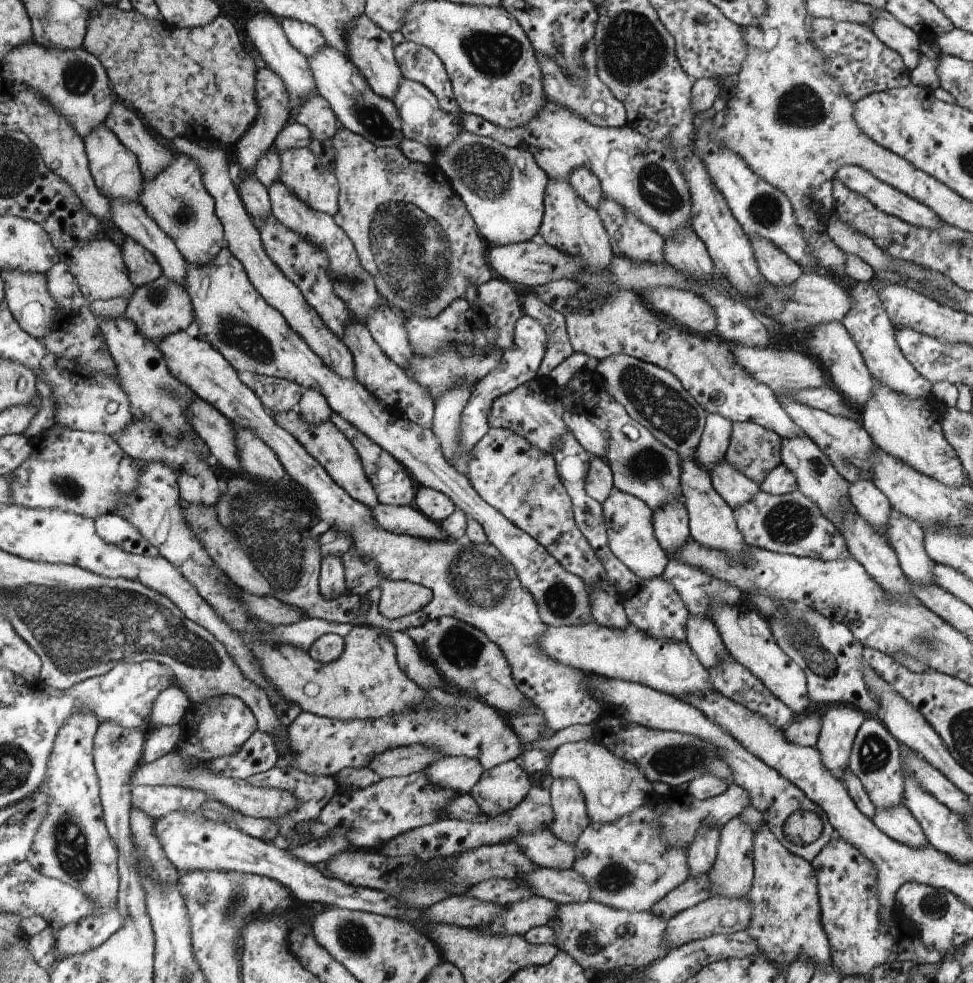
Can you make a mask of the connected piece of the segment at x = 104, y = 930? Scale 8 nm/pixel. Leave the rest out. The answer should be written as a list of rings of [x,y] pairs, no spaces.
[[[116,906],[107,913],[88,915],[62,928],[53,929],[58,960],[94,950],[124,924],[125,918]]]

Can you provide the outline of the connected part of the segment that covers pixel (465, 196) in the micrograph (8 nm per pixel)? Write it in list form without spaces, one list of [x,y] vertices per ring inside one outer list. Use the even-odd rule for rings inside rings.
[[[460,126],[451,144],[432,154],[488,243],[494,246],[523,243],[539,234],[548,178],[530,151],[518,150],[515,145],[509,147]]]

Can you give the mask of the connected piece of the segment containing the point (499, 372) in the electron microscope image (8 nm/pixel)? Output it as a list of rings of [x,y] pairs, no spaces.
[[[523,314],[517,320],[516,331],[513,338],[513,347],[503,352],[500,364],[487,374],[484,379],[479,380],[472,388],[471,398],[464,406],[461,420],[461,450],[470,454],[471,450],[481,442],[481,438],[489,431],[489,411],[493,402],[502,395],[513,391],[521,384],[528,383],[538,375],[542,359],[548,346],[548,336],[544,325],[532,317]]]

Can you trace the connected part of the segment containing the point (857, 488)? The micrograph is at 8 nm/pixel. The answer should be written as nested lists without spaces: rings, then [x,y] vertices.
[[[870,479],[849,483],[849,502],[867,523],[887,536],[885,528],[892,510],[891,504]]]

